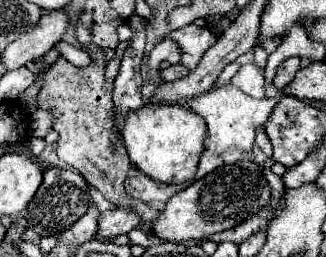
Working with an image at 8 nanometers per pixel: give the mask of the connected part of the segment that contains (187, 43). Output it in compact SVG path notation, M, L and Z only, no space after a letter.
M197 25L177 29L169 37L173 37L181 45L181 51L183 51L181 65L185 65L187 69L195 69L203 53L209 47L213 47L213 43L217 41L217 35L213 31L209 31L207 27L197 27Z

